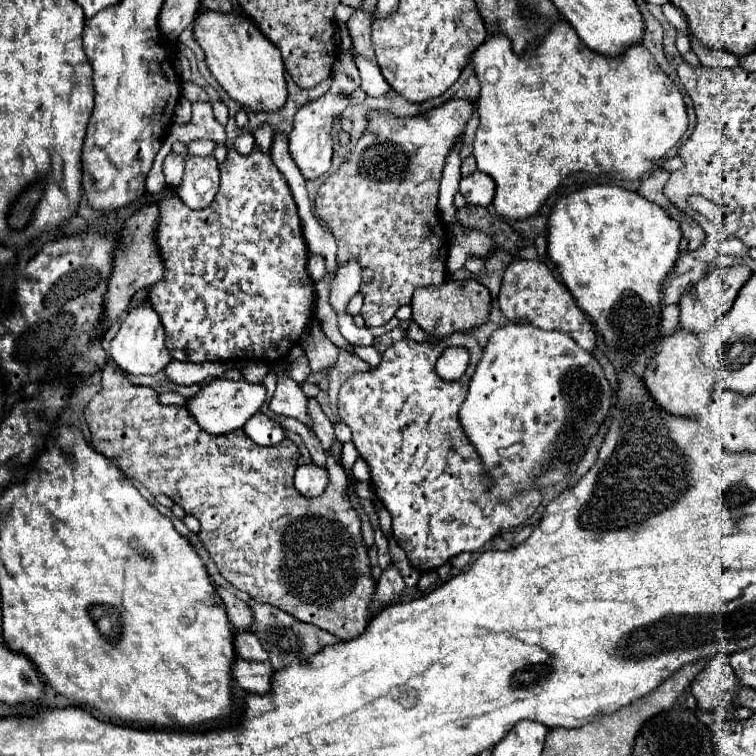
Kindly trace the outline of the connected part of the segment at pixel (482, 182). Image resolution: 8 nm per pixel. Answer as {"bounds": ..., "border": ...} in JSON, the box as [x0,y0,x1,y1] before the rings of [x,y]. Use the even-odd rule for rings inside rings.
{"bounds":[460,171,494,205],"border":[[[474,171],[460,179],[460,193],[470,205],[490,205],[494,199],[494,179],[482,171]]]}

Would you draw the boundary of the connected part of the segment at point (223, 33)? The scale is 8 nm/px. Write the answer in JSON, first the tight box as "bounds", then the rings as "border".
{"bounds":[194,9,286,113],"border":[[[200,9],[198,17],[194,21],[194,39],[202,47],[206,55],[206,65],[214,79],[222,85],[222,89],[240,105],[252,107],[256,113],[266,111],[274,113],[280,111],[286,103],[286,83],[284,83],[284,63],[280,57],[278,47],[256,27],[256,23],[248,15],[236,15],[236,13],[218,13],[210,9]]]}

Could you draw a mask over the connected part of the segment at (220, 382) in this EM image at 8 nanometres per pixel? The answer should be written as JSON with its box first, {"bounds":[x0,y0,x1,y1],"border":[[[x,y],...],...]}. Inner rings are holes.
{"bounds":[184,379,266,435],"border":[[[214,379],[206,387],[202,387],[196,395],[188,397],[184,407],[194,417],[194,421],[212,435],[224,435],[228,431],[244,427],[244,423],[260,411],[266,401],[266,389],[258,383],[248,381],[230,381],[230,379]]]}

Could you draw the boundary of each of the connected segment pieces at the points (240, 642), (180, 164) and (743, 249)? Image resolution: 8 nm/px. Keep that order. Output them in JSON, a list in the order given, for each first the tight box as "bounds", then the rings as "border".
[{"bounds":[232,629,268,663],"border":[[[232,629],[232,633],[234,633],[232,635],[232,645],[234,645],[236,653],[240,653],[248,661],[258,661],[258,663],[268,661],[268,653],[264,651],[264,647],[256,639],[256,635],[252,635],[252,631]]]},{"bounds":[164,153,184,187],"border":[[[168,153],[168,157],[164,159],[164,175],[166,175],[166,183],[168,187],[178,187],[184,175],[184,161],[182,155],[176,153]]]},{"bounds":[718,237,748,255],"border":[[[728,237],[726,241],[720,243],[718,251],[720,251],[720,253],[726,253],[726,255],[746,255],[746,253],[748,253],[748,247],[746,247],[740,239]]]}]

